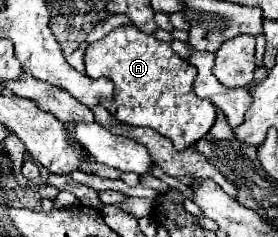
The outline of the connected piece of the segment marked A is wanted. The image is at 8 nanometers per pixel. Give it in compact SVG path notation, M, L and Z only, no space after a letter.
M134 25L116 27L104 39L90 43L84 53L84 65L90 77L108 77L114 81L114 99L108 101L106 109L118 121L150 127L168 137L178 151L194 145L214 125L214 105L192 91L196 67L178 57L170 43L142 33Z

